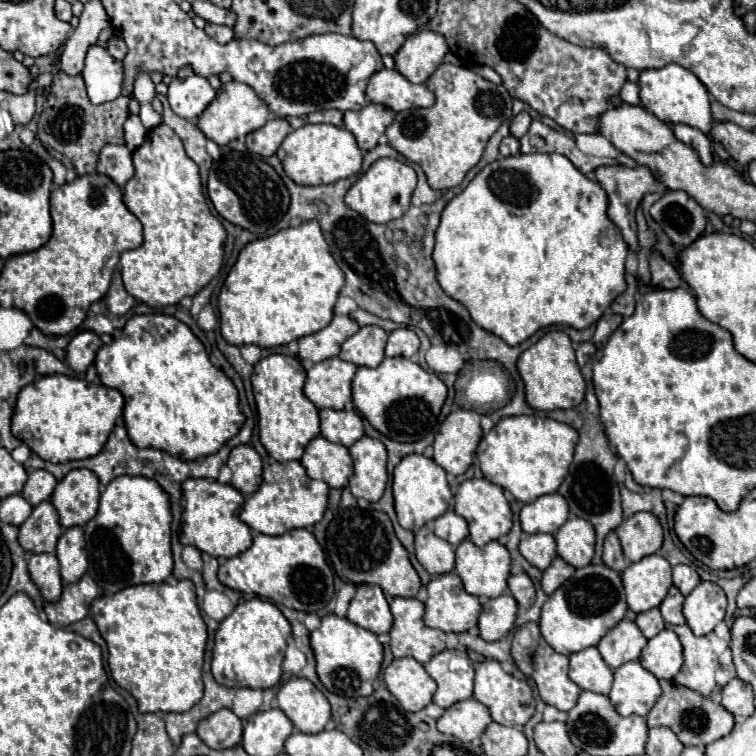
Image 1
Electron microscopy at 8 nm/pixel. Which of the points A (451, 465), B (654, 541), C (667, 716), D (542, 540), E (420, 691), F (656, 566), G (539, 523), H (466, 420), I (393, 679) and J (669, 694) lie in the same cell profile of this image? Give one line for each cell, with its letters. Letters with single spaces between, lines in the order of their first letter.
A H
B
C J
D
E I
F
G

